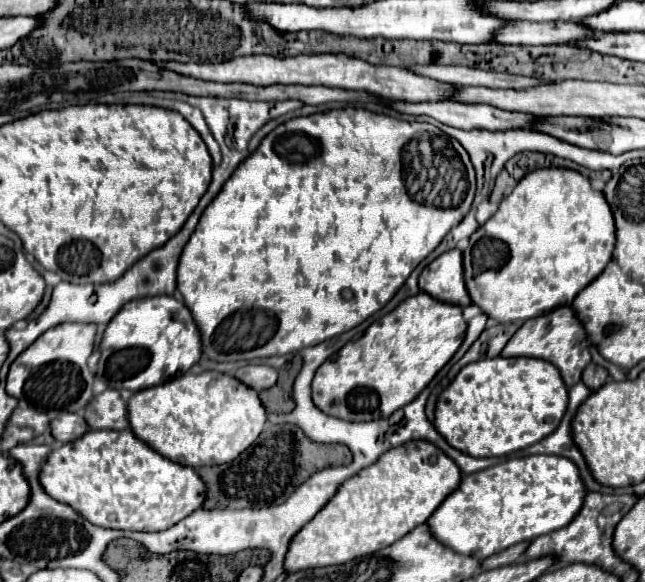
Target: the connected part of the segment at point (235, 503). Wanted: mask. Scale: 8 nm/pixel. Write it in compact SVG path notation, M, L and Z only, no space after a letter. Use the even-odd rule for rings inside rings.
M268 423L254 445L250 445L238 459L226 465L200 467L198 475L208 485L208 495L204 501L206 509L230 507L262 507L284 503L298 485L302 485L316 471L330 465L348 465L352 461L352 451L346 445L322 445L312 441L302 429L292 423L272 425Z

